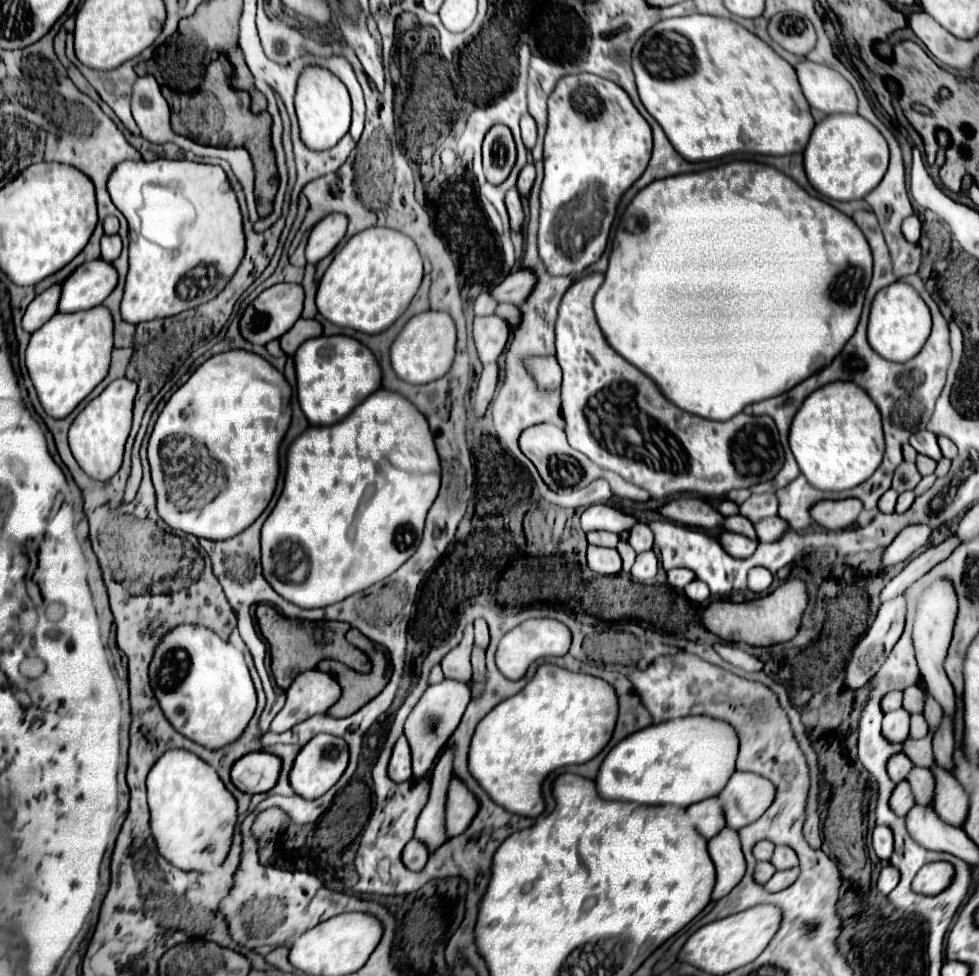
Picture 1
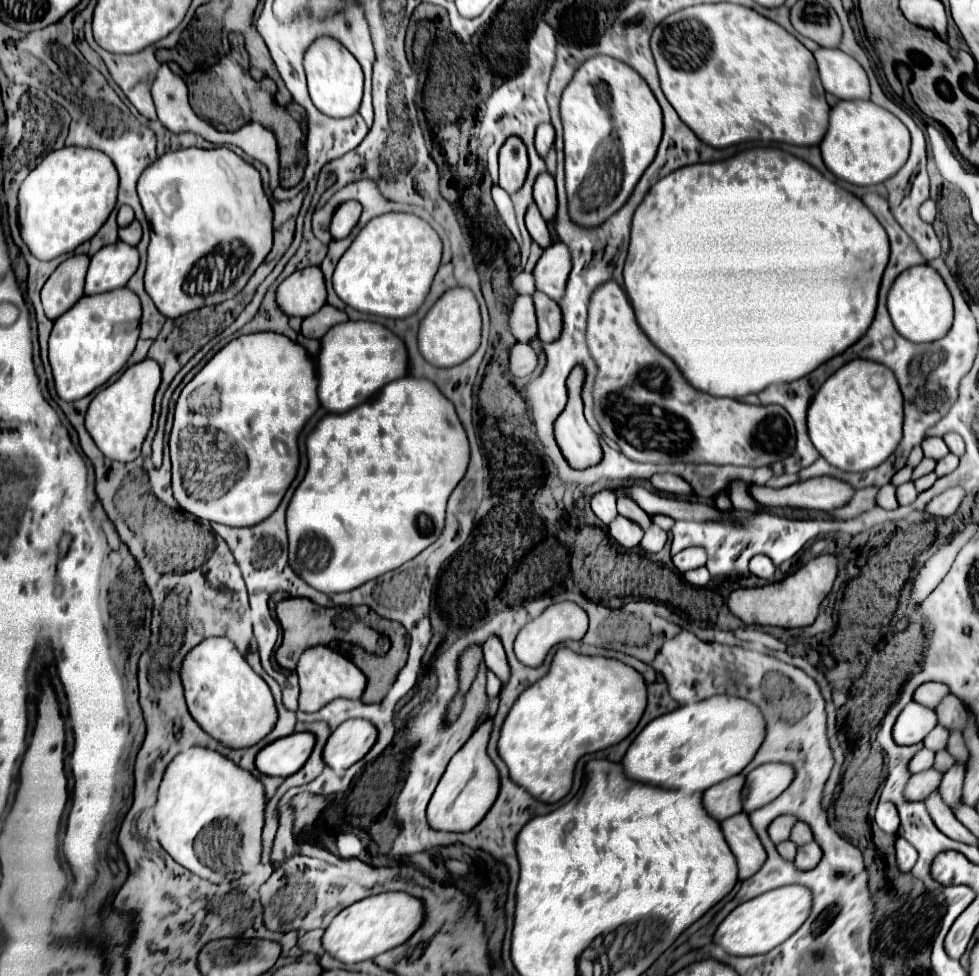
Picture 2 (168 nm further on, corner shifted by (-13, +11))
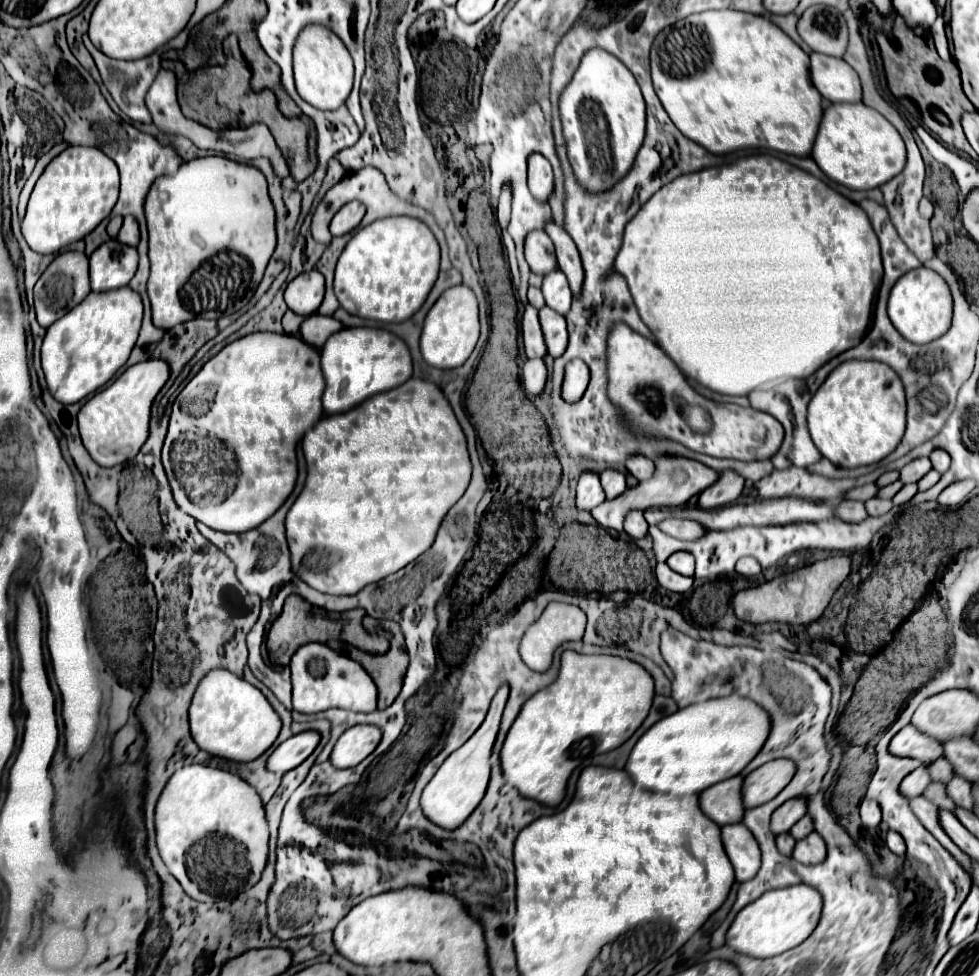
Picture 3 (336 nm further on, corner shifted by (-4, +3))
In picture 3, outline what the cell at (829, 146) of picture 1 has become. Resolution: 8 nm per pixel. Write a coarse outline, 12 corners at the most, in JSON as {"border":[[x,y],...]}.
{"border":[[863,103],[825,109],[811,157],[849,189],[907,161],[897,129]]}

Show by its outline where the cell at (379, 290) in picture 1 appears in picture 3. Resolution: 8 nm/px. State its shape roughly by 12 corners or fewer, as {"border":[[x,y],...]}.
{"border":[[413,217],[361,227],[335,269],[351,315],[401,323],[439,275]]}

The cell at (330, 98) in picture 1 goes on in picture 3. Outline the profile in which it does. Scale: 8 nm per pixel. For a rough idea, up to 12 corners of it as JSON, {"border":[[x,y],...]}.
{"border":[[325,25],[293,47],[299,95],[323,111],[353,87],[353,59]]}

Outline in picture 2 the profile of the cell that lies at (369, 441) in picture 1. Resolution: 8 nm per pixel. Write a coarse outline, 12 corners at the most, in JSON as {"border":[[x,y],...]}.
{"border":[[402,377],[306,439],[288,563],[352,591],[432,545],[470,449]]}

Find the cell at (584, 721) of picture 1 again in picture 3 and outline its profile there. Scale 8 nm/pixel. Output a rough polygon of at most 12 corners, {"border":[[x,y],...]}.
{"border":[[565,651],[501,749],[507,781],[559,805],[579,761],[623,745],[655,681]]}

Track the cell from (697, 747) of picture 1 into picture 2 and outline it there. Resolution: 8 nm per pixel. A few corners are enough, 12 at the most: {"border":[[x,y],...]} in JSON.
{"border":[[714,695],[650,721],[632,781],[702,793],[764,741],[756,705]]}

